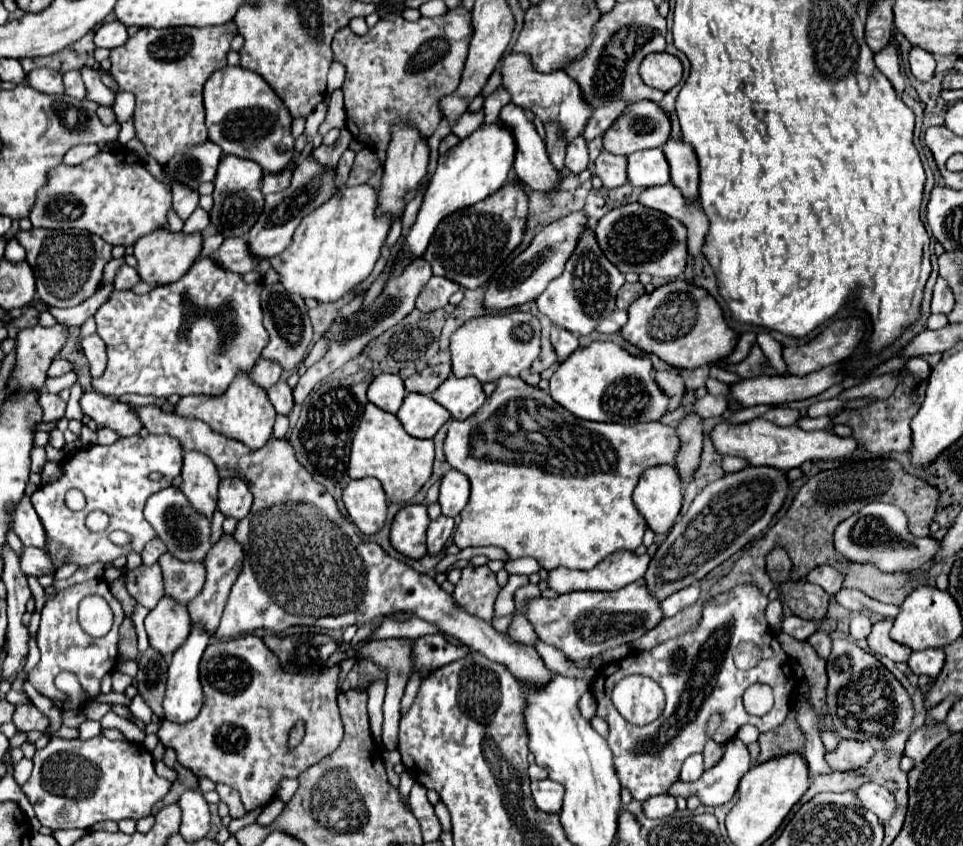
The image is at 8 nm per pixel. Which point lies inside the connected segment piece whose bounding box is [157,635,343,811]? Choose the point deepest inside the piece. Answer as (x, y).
(241, 737)

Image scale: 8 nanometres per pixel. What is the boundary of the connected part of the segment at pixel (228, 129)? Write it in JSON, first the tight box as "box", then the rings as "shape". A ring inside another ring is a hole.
{"box":[205,67,291,173],"shape":[[[223,67],[215,71],[205,83],[205,111],[209,139],[217,143],[223,153],[251,159],[269,173],[283,171],[291,161],[291,115],[261,75],[243,67]]]}

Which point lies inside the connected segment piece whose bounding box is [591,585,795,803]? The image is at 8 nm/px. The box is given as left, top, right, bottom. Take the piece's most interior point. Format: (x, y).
(648, 759)

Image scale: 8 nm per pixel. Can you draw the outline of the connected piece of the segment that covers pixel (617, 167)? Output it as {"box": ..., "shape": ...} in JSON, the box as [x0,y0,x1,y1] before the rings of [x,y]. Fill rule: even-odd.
{"box":[593,151,627,187],"shape":[[[603,151],[595,159],[595,171],[593,171],[605,187],[619,187],[627,183],[627,157],[623,155],[611,155]]]}

